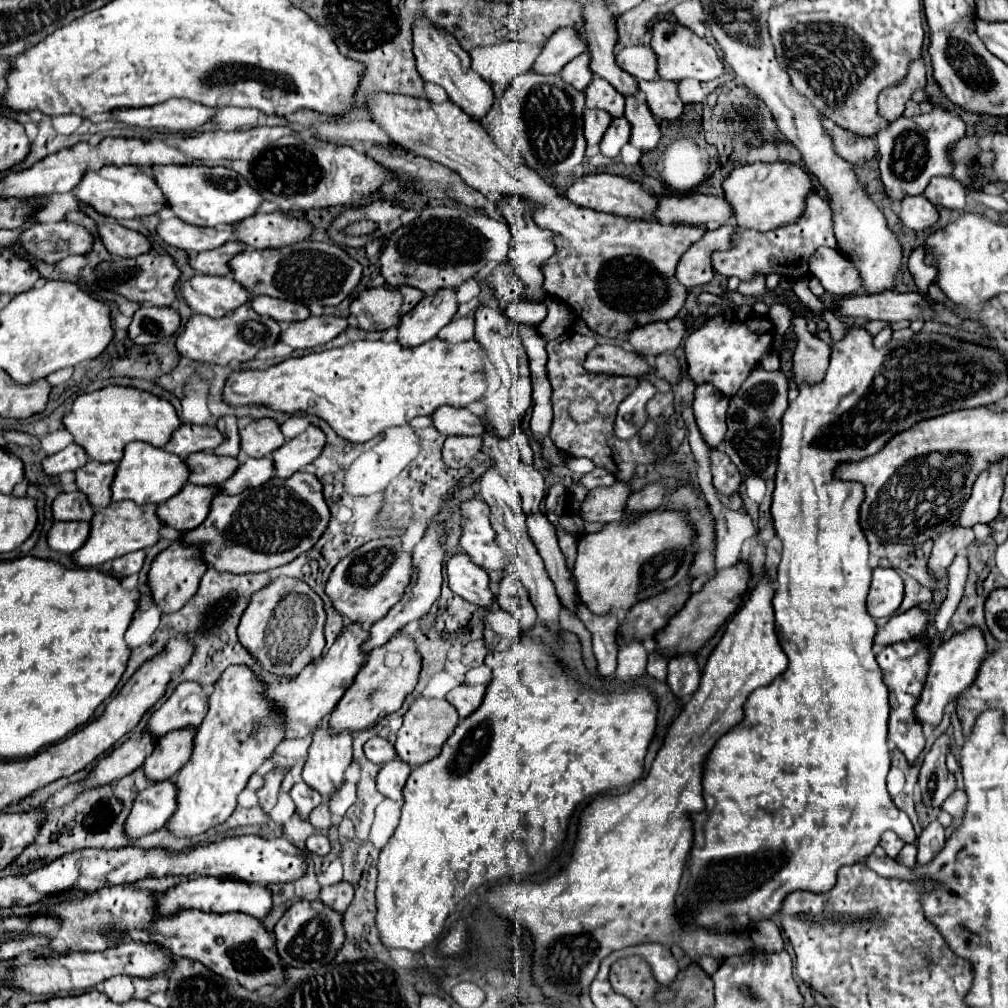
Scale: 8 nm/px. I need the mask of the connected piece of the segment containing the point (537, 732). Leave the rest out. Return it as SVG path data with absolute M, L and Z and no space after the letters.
M523 634L519 642L513 642L513 646L507 652L489 652L485 658L485 664L491 666L493 670L493 682L487 688L483 704L471 716L467 716L465 720L459 720L459 724L455 726L449 740L443 744L443 750L437 758L421 766L415 766L411 770L407 784L403 788L405 804L401 810L399 826L395 828L395 834L391 836L391 840L379 854L379 862L377 862L379 878L377 878L377 890L375 890L375 898L377 898L375 926L379 930L379 940L385 948L407 948L411 952L421 952L425 946L429 946L441 936L449 916L460 910L460 917L464 918L461 911L468 903L461 902L469 900L473 896L471 892L481 892L479 890L481 886L495 884L503 878L515 878L515 876L525 876L525 874L543 870L549 864L551 856L559 852L563 840L567 838L569 820L581 802L585 802L587 798L605 794L611 788L629 786L643 776L643 758L653 738L655 718L657 718L657 702L649 690L633 688L633 690L597 692L597 690L583 688L575 678L563 672L563 668L557 664L555 658L543 652L539 640L527 638Z

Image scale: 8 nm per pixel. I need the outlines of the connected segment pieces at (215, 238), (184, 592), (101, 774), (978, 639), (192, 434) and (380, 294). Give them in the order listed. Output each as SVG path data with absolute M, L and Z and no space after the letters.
M175 218L159 222L157 234L165 244L171 244L187 252L213 250L213 248L219 248L219 244L225 244L227 238L231 238L229 230L221 230L218 227L189 226L189 224L183 224L183 220L175 220Z
M181 540L173 542L167 550L163 550L151 564L149 568L149 586L151 586L151 596L155 606L161 608L161 612L171 614L177 612L179 608L183 608L183 604L197 592L199 580L203 576L203 572L207 570L207 564L201 558L201 550L199 546L185 546Z
M141 732L137 738L125 740L109 756L97 762L97 766L87 774L83 790L101 788L131 774L145 762L145 758L153 752L153 748L155 748L155 736L147 736L145 732Z
M967 628L963 632L957 632L957 634L951 636L951 640L943 642L935 650L935 654L931 658L931 668L929 668L925 688L923 688L923 692L919 696L919 702L915 706L917 722L939 726L941 718L943 718L943 710L951 702L951 698L957 698L961 692L965 692L973 684L973 680L977 676L977 670L981 666L981 660L987 654L985 638L977 630L979 628Z
M181 424L163 446L163 450L177 454L179 458L189 456L193 452L211 452L221 444L219 430L215 426L195 426Z
M385 284L369 288L351 302L351 316L355 316L357 328L361 330L387 330L393 328L399 322L399 316L407 314L421 298L423 292L411 286L391 288Z

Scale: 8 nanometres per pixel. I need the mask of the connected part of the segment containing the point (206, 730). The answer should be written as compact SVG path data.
M241 666L227 668L227 672L223 672L223 676L215 682L215 690L209 696L209 712L195 732L191 760L177 772L177 778L173 780L177 786L177 810L165 828L175 838L191 838L223 824L233 814L237 796L245 788L249 776L273 754L275 746L283 740L283 728L279 728L279 724L283 724L283 716L279 716L279 712L275 712L275 708L263 700L263 688L265 686L251 670Z

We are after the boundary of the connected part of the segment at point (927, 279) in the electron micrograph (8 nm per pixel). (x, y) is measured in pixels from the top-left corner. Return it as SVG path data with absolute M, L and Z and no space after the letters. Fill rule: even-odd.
M917 246L909 258L909 270L911 276L919 288L919 294L927 294L927 286L935 280L937 268L933 264L925 262L925 246Z

